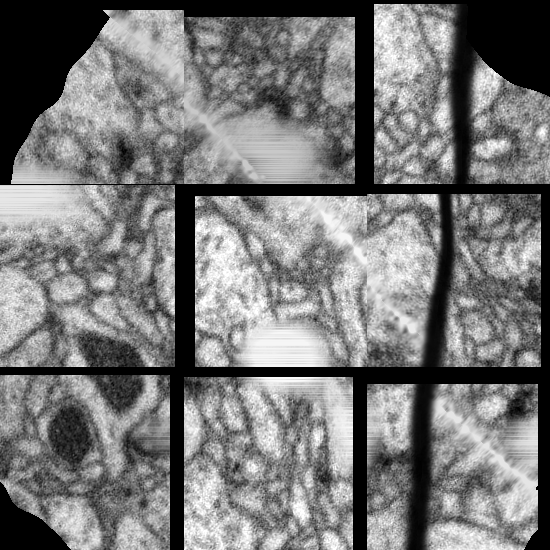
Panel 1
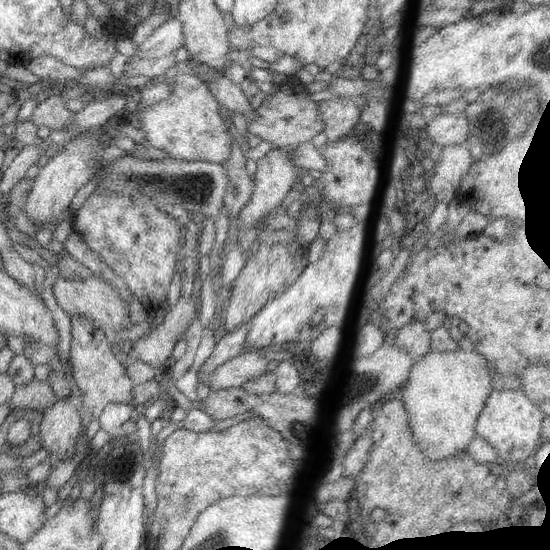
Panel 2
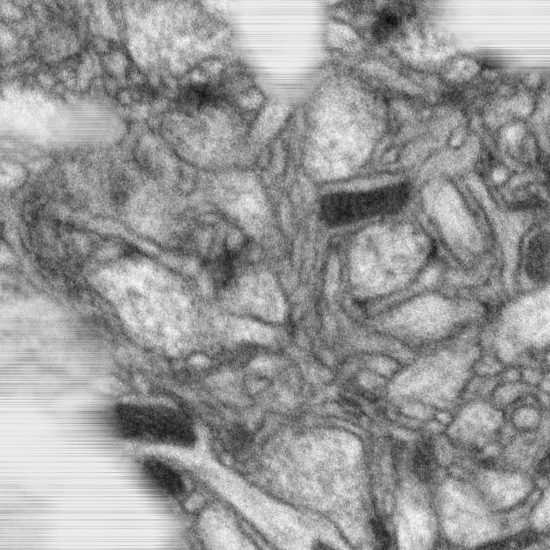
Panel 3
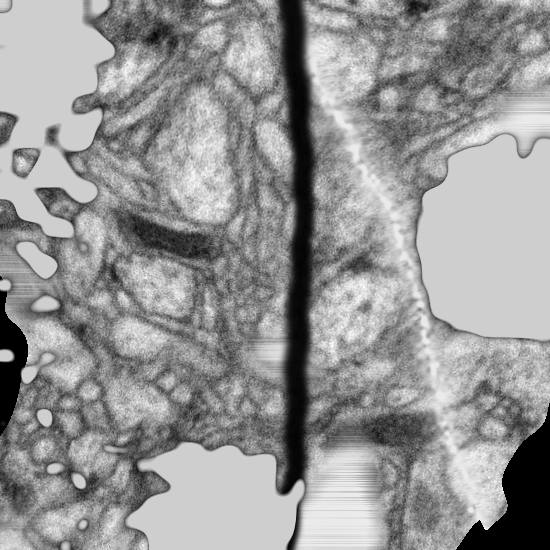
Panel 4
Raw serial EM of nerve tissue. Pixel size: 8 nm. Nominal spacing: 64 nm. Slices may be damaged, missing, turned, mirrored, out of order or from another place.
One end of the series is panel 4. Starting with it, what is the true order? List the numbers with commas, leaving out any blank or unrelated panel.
4, 3, 2, 1

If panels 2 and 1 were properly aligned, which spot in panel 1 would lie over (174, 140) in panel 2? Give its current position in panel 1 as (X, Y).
(416, 284)

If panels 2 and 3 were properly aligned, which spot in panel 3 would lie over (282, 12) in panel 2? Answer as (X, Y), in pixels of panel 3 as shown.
(197, 23)

